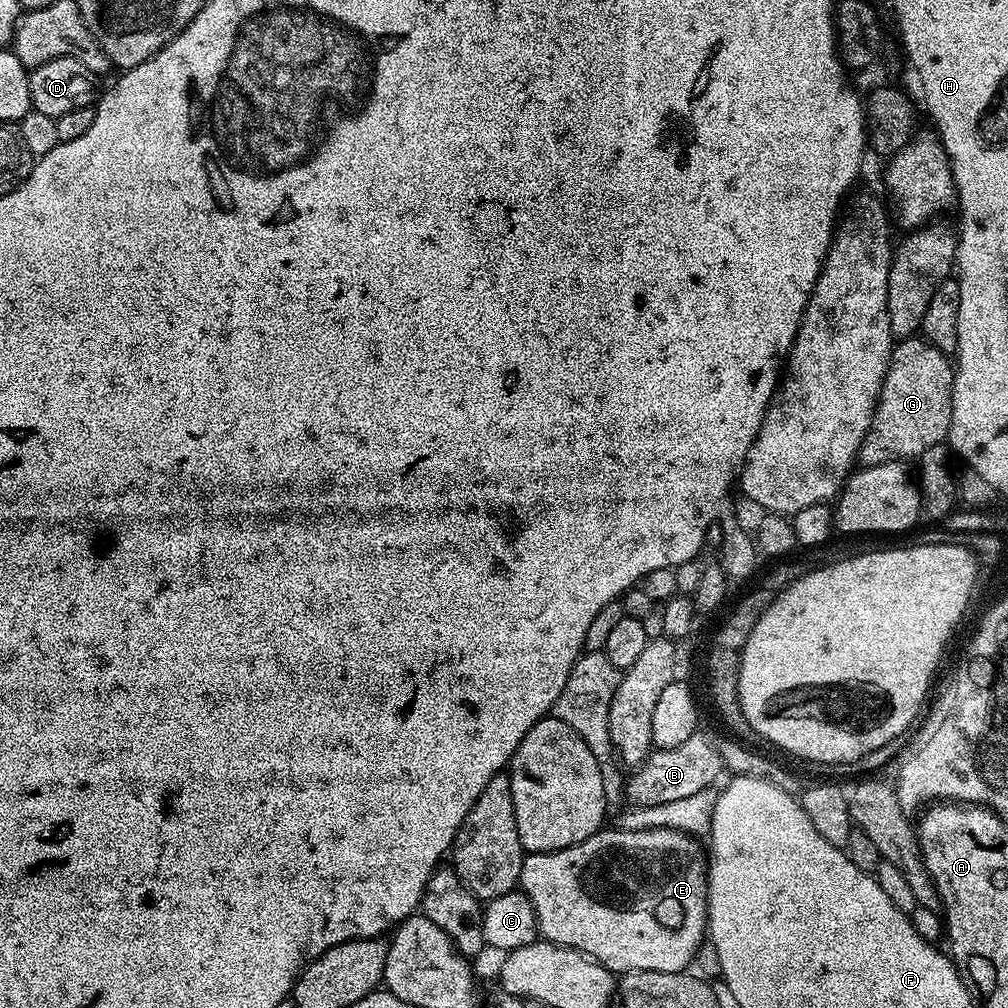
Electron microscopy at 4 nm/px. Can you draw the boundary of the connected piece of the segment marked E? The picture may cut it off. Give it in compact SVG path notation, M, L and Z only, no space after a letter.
M605 827L590 838L557 852L530 852L525 855L520 871L519 891L526 893L536 911L536 927L539 935L552 944L572 948L592 957L613 974L623 974L634 970L662 970L663 972L683 972L697 959L700 944L706 940L708 930L708 874L706 871L706 852L700 849L699 839L678 829L620 829Z

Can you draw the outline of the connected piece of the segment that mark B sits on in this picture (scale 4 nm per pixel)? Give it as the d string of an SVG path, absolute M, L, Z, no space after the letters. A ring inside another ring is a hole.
M697 734L686 738L686 742L682 742L682 746L677 748L662 748L649 752L644 763L633 771L636 773L627 777L626 796L633 805L642 807L677 801L678 798L687 798L704 788L713 787L720 772L724 771L724 760L720 756L719 747L715 743L712 745L703 734Z

